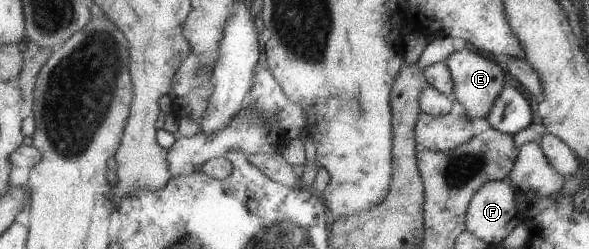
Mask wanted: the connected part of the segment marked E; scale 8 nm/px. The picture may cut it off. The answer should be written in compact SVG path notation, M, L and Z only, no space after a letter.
M466 48L455 51L447 59L447 63L455 83L453 97L463 106L463 115L472 120L488 117L496 100L505 88L506 73L504 73L504 70L506 67L497 63L493 57L484 57L476 51Z

